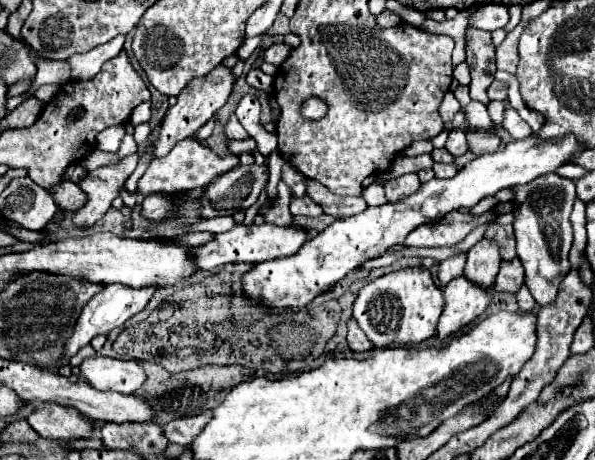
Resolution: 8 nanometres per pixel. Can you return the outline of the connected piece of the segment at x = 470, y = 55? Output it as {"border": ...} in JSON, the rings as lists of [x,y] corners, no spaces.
{"border":[[[467,28],[467,64],[471,70],[471,100],[479,100],[485,106],[489,104],[487,98],[487,88],[493,82],[495,74],[495,48],[491,42],[491,34],[475,28]]]}

